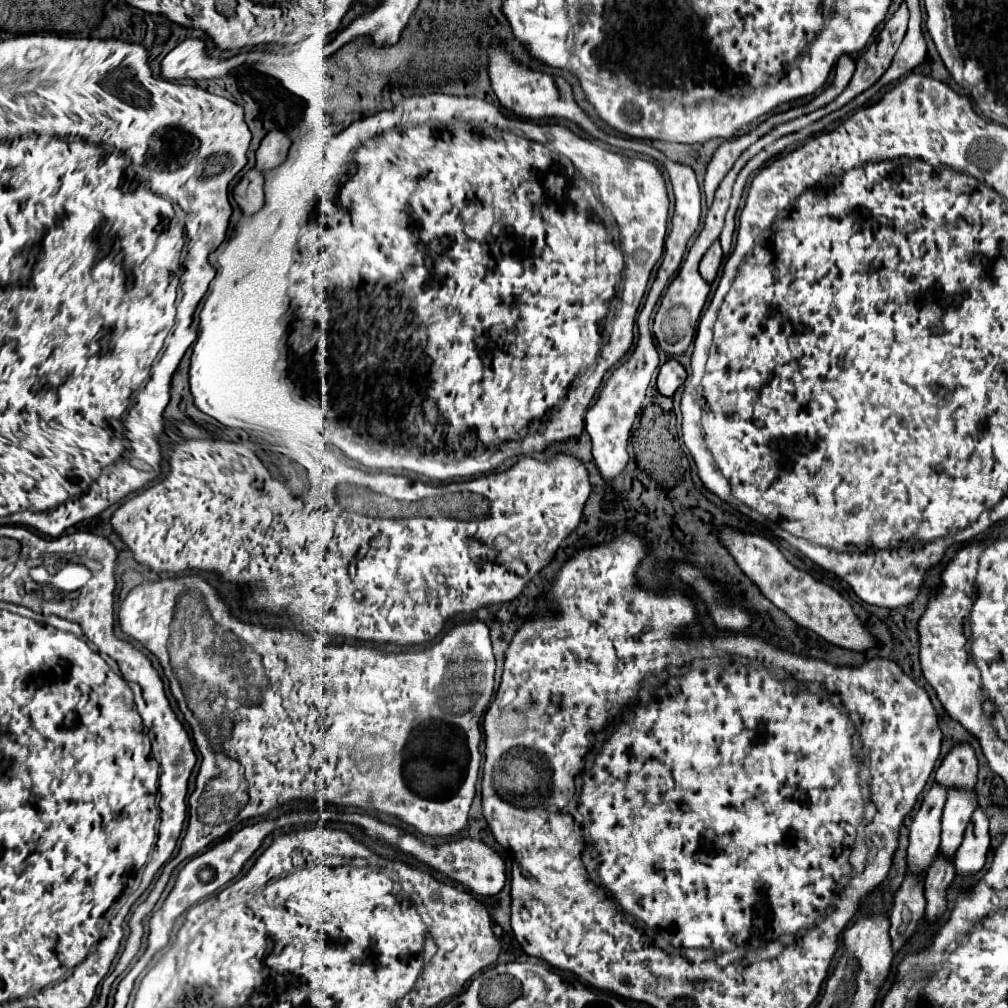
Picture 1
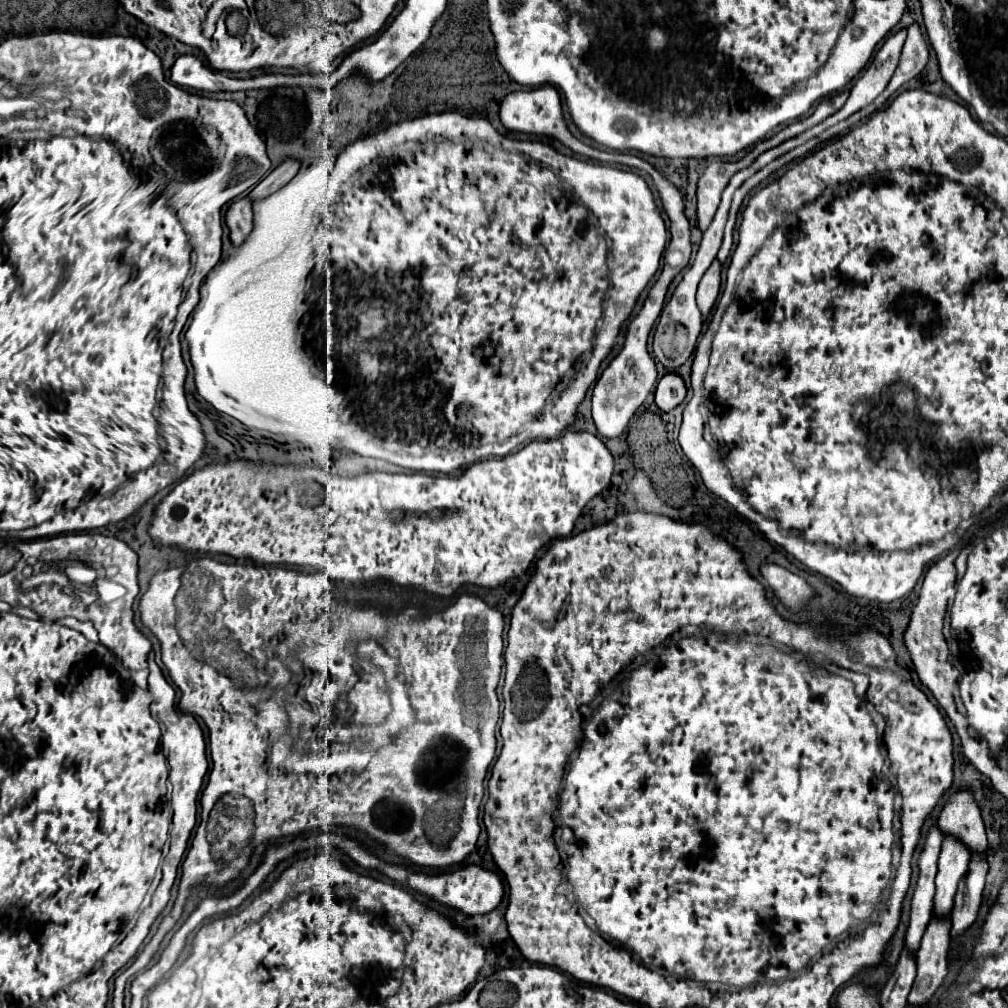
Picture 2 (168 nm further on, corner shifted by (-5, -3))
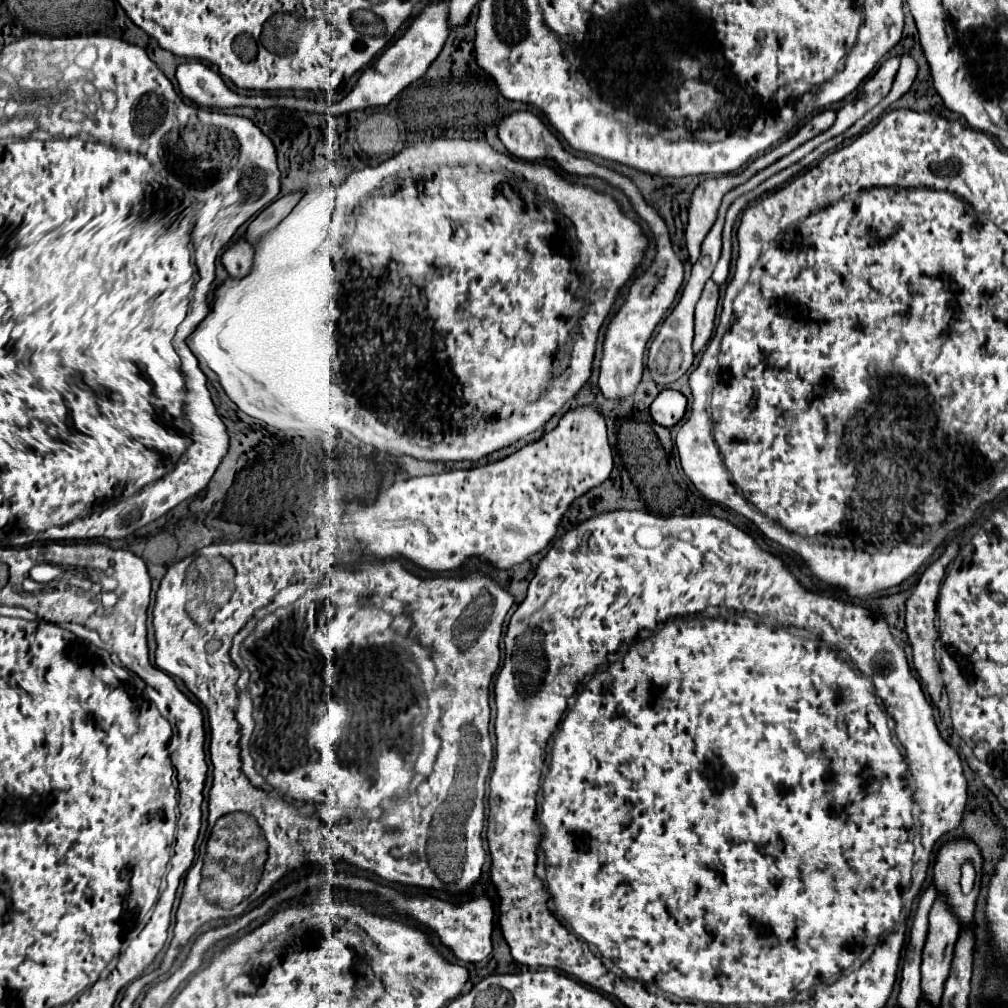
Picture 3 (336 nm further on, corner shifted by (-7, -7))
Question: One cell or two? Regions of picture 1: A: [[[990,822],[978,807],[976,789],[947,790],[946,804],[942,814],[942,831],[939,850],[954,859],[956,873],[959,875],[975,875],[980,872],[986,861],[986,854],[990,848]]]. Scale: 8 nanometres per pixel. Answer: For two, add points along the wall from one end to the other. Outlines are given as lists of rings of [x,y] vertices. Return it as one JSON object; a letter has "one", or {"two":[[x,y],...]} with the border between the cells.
{"A":{"two":[[977,806],[970,815],[960,844],[954,851],[953,857]]}}

